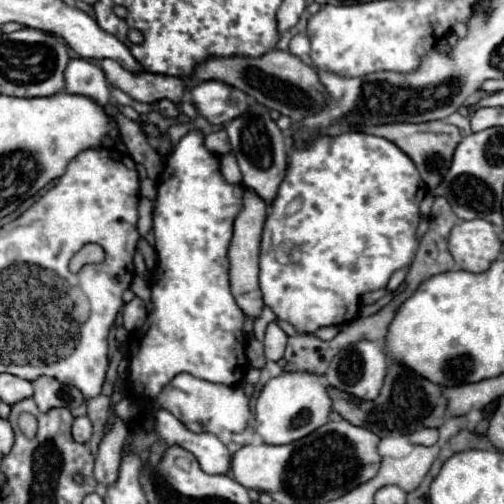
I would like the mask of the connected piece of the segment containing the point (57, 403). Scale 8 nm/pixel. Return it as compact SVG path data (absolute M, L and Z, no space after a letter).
M49 376L33 380L33 390L33 400L37 402L41 412L47 412L51 408L77 408L79 404L83 404L81 392L77 388L65 386Z

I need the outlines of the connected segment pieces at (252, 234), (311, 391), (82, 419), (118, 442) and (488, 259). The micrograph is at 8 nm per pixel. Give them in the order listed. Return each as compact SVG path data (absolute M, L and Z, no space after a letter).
M245 188L243 208L233 222L233 238L231 238L231 246L229 246L231 292L235 296L237 306L251 318L257 318L261 314L261 308L263 308L263 296L261 296L261 290L259 290L257 274L259 274L259 244L261 244L263 224L265 224L265 218L267 218L267 208L269 208L267 202L263 198L259 198L255 194L255 190Z
M283 372L281 376L269 380L257 398L255 432L265 444L289 444L329 422L331 410L333 406L323 378L307 372Z
M79 416L73 420L73 438L79 444L85 444L91 438L91 420L87 416Z
M113 418L113 426L101 440L95 458L95 480L103 486L111 486L113 482L117 482L117 470L121 466L121 450L125 436L127 436L125 422Z
M485 220L457 222L449 234L449 252L467 272L485 272L501 254L501 240Z

